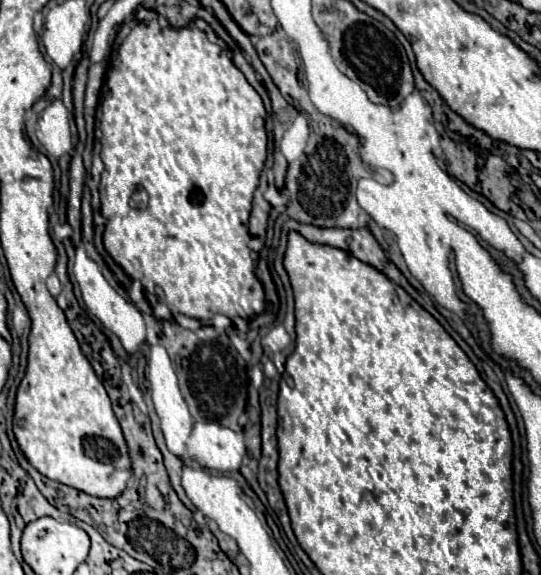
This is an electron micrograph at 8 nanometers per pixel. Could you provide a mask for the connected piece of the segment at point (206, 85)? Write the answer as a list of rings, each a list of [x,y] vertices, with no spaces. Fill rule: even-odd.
[[[151,21],[149,25],[135,25],[133,31],[125,37],[120,44],[119,57],[114,60],[114,66],[107,79],[108,90],[105,90],[102,100],[102,117],[100,129],[102,131],[100,157],[105,163],[105,169],[101,173],[99,195],[101,201],[100,212],[105,219],[105,233],[103,233],[103,245],[105,251],[113,257],[113,261],[131,277],[139,279],[147,291],[161,289],[165,297],[165,305],[173,315],[181,313],[187,317],[193,317],[197,321],[207,321],[217,313],[223,313],[227,317],[247,317],[253,319],[263,313],[265,309],[265,297],[263,297],[263,285],[259,279],[253,279],[255,263],[251,259],[249,249],[249,213],[251,213],[251,201],[253,193],[259,185],[259,173],[265,165],[267,155],[267,133],[265,133],[265,107],[259,97],[259,93],[247,83],[243,73],[233,65],[229,53],[223,53],[223,49],[207,39],[203,31],[197,27],[161,27],[159,21]],[[137,187],[143,187],[149,193],[149,207],[145,211],[137,211],[129,207],[129,197]]]

